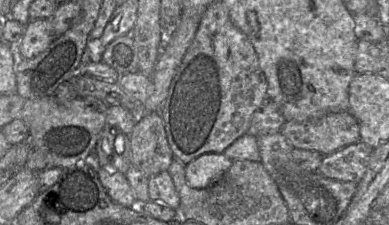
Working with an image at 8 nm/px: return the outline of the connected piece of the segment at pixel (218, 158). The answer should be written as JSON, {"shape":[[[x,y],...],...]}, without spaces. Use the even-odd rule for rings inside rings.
{"shape":[[[224,152],[202,154],[186,166],[186,181],[192,188],[207,188],[218,181],[231,165],[232,160]]]}

